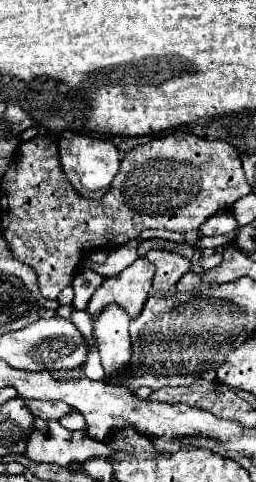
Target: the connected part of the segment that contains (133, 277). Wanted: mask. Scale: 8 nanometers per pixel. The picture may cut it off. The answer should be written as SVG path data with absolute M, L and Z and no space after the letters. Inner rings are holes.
M137 258L131 266L127 266L119 274L105 278L105 282L93 294L87 312L91 316L97 316L103 310L103 306L115 302L121 304L121 308L131 318L139 316L149 296L153 276L155 276L155 264L151 264L147 258Z

